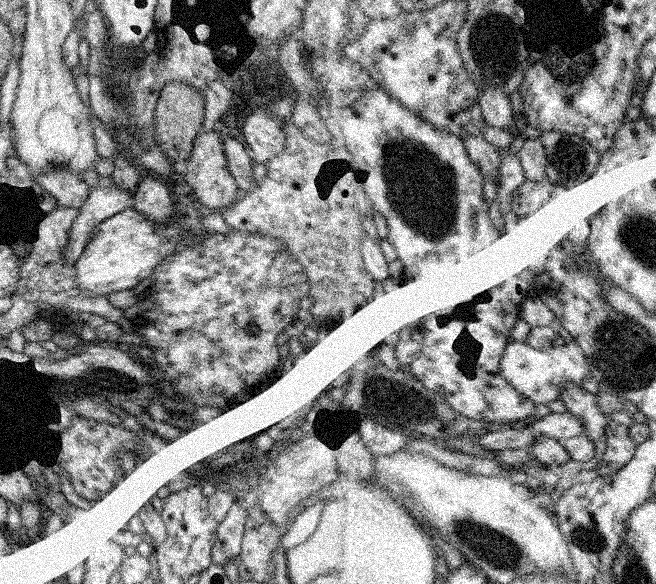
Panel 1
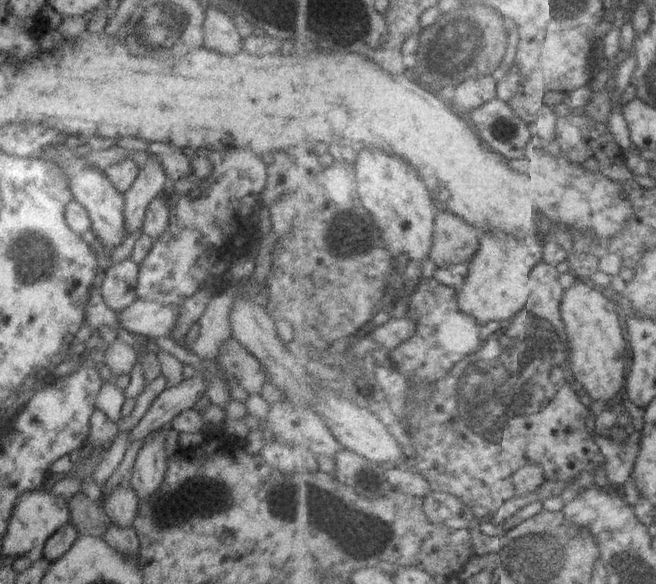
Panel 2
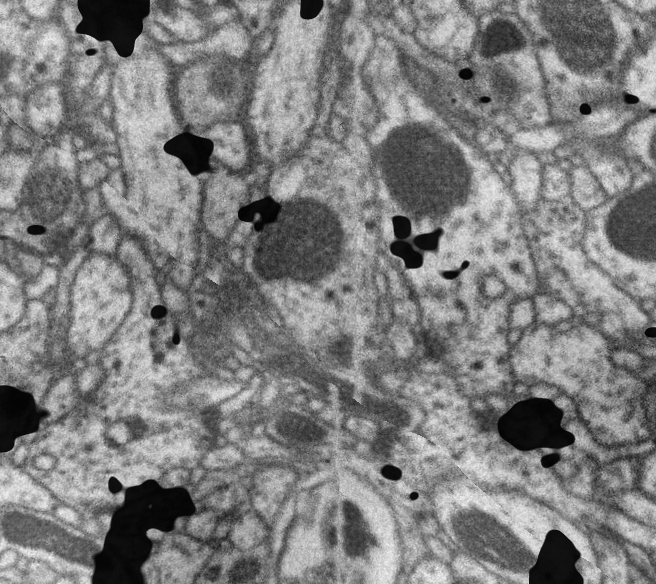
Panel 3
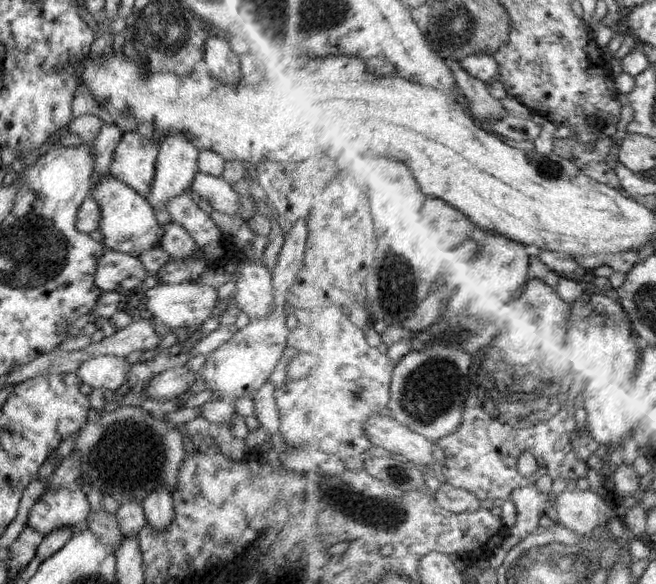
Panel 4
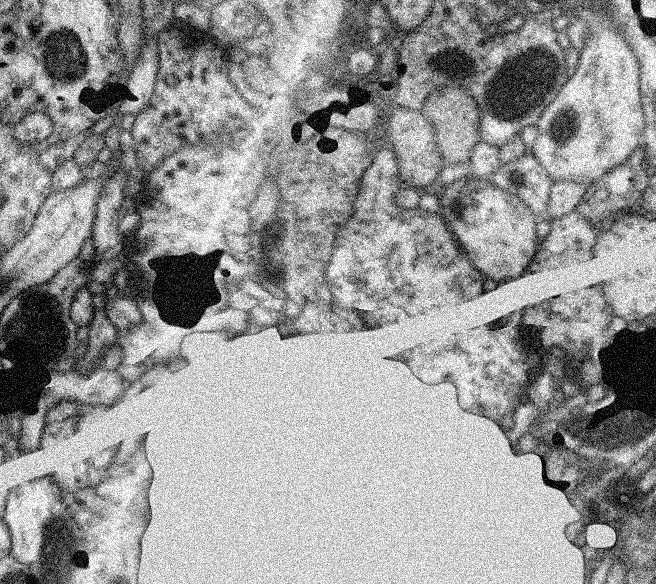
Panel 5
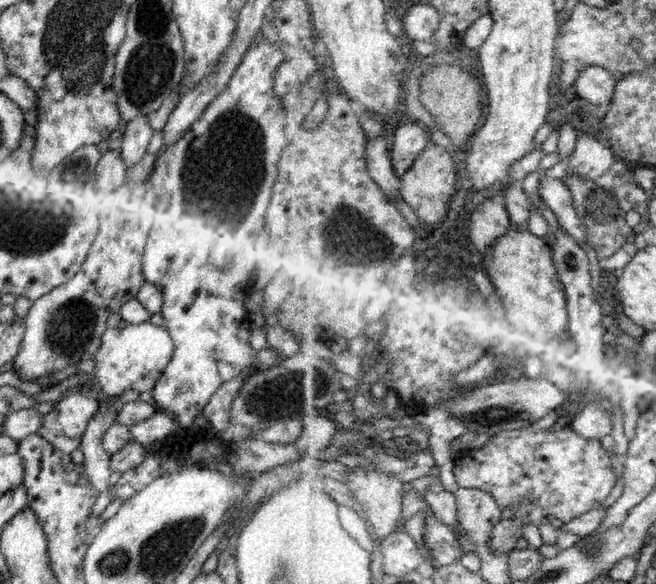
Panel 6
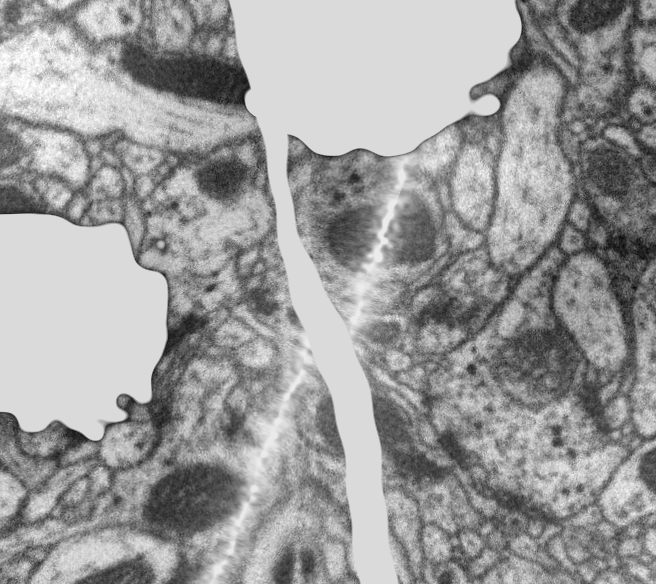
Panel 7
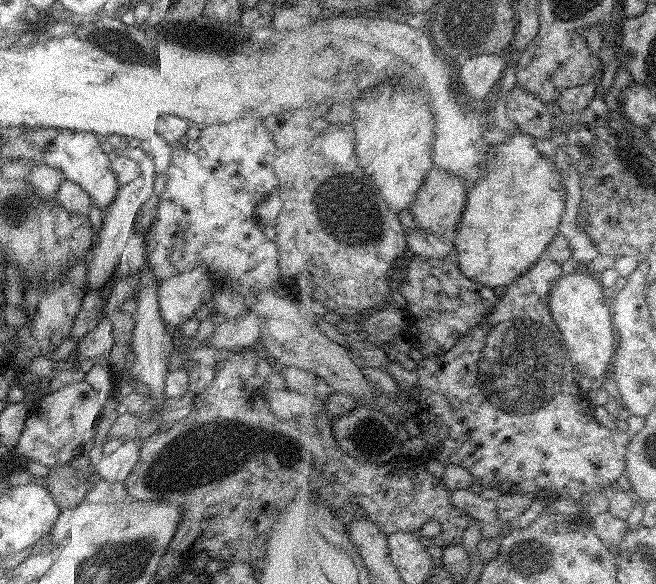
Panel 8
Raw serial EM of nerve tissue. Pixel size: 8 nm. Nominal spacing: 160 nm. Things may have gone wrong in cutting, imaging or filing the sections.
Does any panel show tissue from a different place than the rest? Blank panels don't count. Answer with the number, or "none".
none

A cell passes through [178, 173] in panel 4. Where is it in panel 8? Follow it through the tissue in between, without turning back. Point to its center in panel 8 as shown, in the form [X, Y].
[124, 218]

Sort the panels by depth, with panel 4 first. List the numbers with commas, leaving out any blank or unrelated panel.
4, 2, 8, 7, 3, 6, 1, 5

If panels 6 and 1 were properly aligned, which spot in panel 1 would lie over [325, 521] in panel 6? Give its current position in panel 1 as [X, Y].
[327, 532]

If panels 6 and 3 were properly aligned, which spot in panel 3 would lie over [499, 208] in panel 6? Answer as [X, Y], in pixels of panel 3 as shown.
[161, 219]

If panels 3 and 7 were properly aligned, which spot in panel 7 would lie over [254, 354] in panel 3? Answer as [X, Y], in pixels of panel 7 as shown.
[407, 341]

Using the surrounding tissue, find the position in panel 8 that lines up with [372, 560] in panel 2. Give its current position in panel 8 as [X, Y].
[368, 528]

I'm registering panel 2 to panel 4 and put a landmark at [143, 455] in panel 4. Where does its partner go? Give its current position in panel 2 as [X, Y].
[142, 469]

